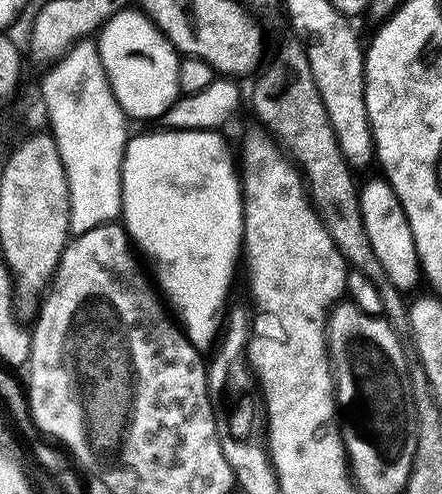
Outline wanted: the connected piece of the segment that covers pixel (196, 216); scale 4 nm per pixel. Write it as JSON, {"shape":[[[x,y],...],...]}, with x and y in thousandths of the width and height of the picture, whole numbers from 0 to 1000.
{"shape":[[[357,261],[351,273],[305,271],[287,294],[276,346],[278,415],[271,443],[285,474],[335,540],[339,530],[346,571],[407,648],[430,696],[459,715],[486,709],[507,668],[507,640],[516,630],[511,611],[520,605],[538,540],[543,549],[557,472],[557,413],[548,407],[543,346],[532,316],[529,322],[520,316],[518,294],[498,275],[491,263]]]}

